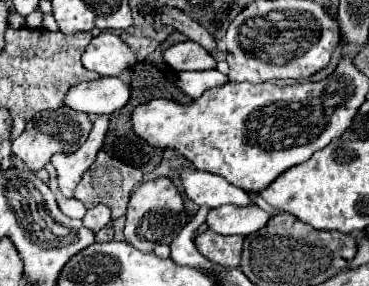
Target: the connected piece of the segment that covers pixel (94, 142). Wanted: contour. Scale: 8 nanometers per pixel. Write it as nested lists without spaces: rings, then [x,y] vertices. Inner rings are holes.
[[[109,114],[97,116],[97,120],[93,122],[93,130],[89,132],[89,138],[85,140],[85,144],[79,150],[75,150],[71,154],[59,152],[51,158],[53,166],[57,168],[59,188],[61,188],[63,196],[67,196],[67,198],[73,196],[73,190],[79,184],[83,172],[95,162],[95,156],[103,146],[103,138],[105,138],[105,132],[107,132],[107,126],[109,126],[109,118],[111,118]]]

